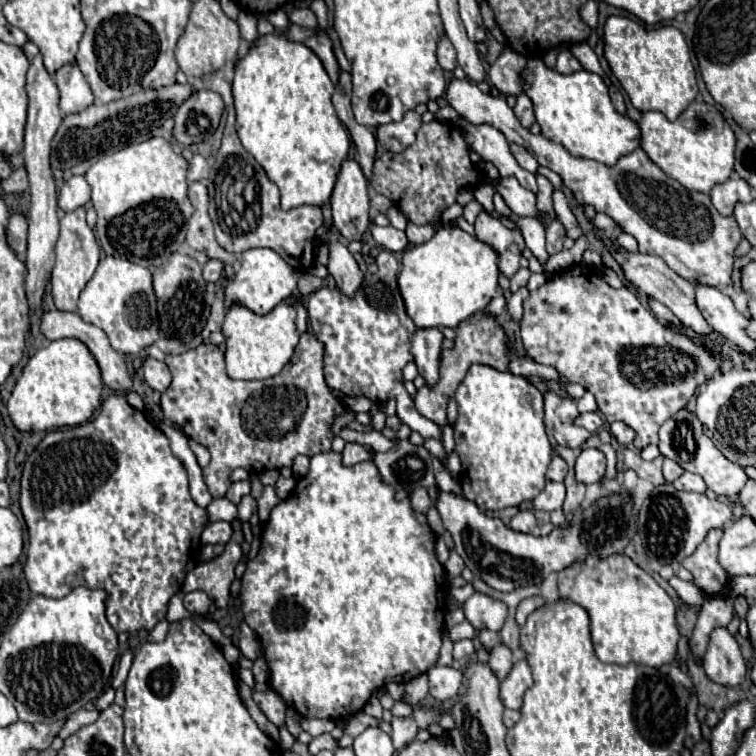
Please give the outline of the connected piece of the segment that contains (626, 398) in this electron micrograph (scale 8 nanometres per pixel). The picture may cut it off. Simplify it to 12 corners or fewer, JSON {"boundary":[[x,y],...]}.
{"boundary":[[585,265],[523,305],[527,355],[635,447],[721,361]]}

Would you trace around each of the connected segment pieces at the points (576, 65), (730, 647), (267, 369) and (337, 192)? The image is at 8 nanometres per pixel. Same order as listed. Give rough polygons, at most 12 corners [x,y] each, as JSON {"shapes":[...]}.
{"shapes":[[[571,51],[557,55],[559,73],[581,71],[581,63],[571,55]],[[715,629],[703,659],[713,683],[735,687],[747,665],[735,637]],[[233,303],[221,331],[231,379],[269,379],[299,343],[295,309]],[[343,161],[329,203],[347,241],[369,227],[369,183]]]}

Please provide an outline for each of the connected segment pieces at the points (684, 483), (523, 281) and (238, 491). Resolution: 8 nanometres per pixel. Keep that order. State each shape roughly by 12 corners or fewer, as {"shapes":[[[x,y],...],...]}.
{"shapes":[[[683,473],[673,487],[705,493],[705,481],[695,473]],[[528,268],[510,279],[510,291],[514,293],[526,286],[532,273]],[[251,481],[233,482],[227,497],[239,503],[243,495],[251,493]]]}

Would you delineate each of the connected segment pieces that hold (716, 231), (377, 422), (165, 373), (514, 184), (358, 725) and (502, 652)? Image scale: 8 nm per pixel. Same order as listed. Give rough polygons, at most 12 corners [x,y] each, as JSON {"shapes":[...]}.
{"shapes":[[[453,79],[447,101],[607,213],[691,283],[733,285],[733,217],[643,149],[607,167],[533,135],[505,99]],[[385,403],[379,404],[379,411],[372,416],[371,425],[381,432],[385,427],[387,414]],[[151,357],[143,363],[145,383],[163,393],[171,385],[171,371]],[[517,179],[487,181],[517,217],[545,217],[535,193]],[[363,713],[353,715],[347,723],[339,747],[349,747],[355,735],[367,727],[379,725],[375,717]],[[497,645],[489,653],[489,667],[499,681],[511,671],[511,649]]]}

